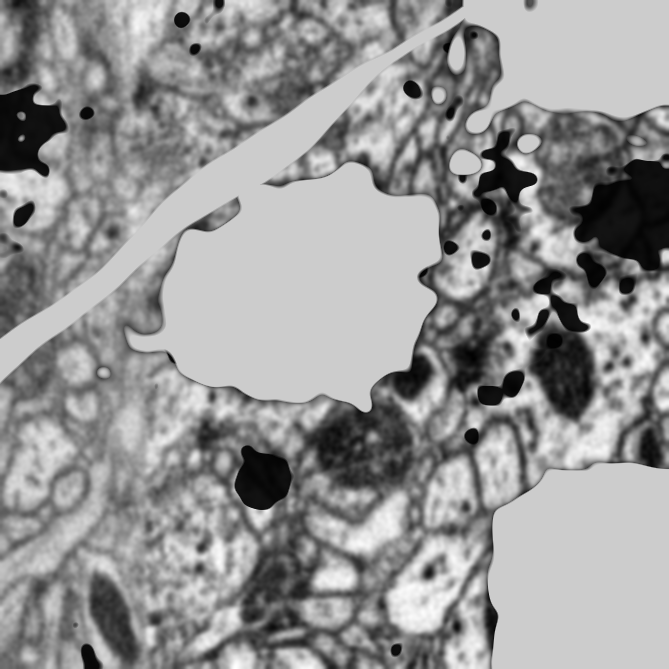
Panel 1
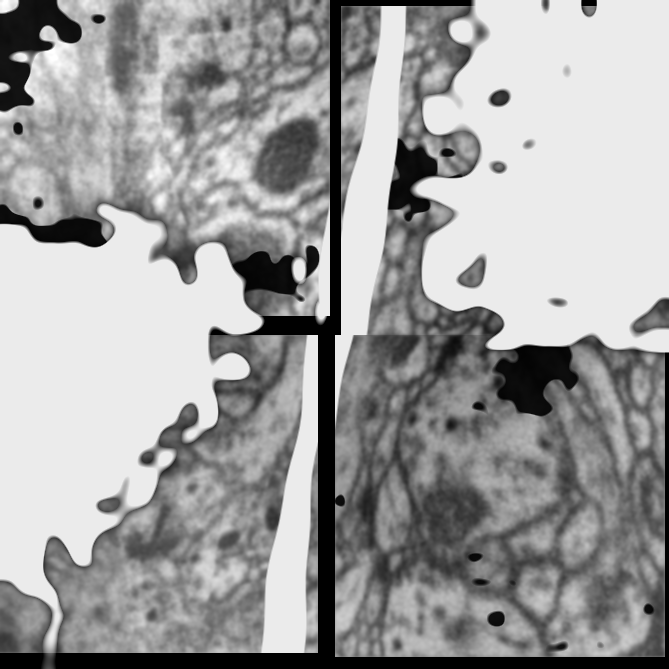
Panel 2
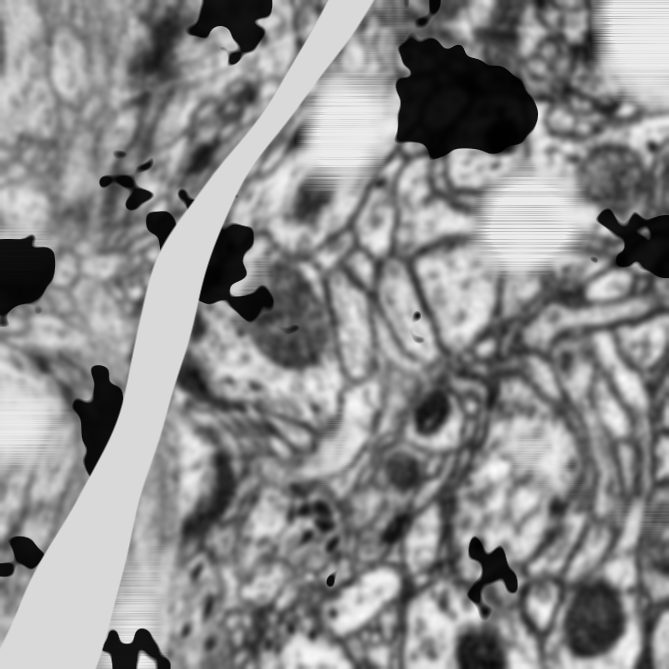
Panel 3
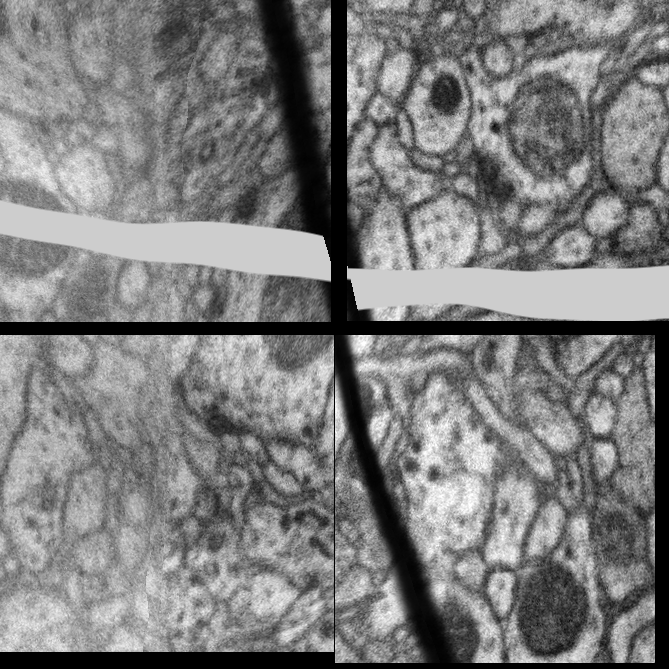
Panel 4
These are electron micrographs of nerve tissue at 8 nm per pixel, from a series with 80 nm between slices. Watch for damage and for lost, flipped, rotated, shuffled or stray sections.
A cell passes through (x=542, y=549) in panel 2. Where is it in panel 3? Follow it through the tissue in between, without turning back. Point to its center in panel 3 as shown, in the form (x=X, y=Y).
(x=554, y=559)

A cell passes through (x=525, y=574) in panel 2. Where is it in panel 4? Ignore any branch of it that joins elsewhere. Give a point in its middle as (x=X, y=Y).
(x=502, y=591)

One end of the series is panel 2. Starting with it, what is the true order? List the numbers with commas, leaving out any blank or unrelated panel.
2, 3, 4, 1

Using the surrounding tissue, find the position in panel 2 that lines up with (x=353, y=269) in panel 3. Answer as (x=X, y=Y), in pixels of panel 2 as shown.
(x=391, y=234)

